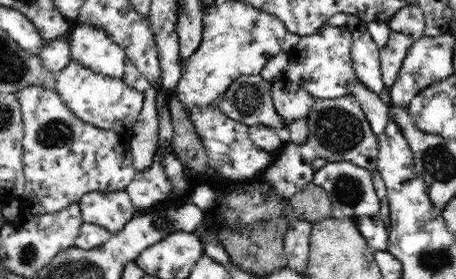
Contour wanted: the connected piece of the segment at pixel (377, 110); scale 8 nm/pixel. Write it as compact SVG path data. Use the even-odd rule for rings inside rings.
M360 79L355 80L351 94L360 101L360 106L366 113L366 119L370 122L370 129L376 136L382 135L389 123L387 104L378 96L378 93L370 91Z

